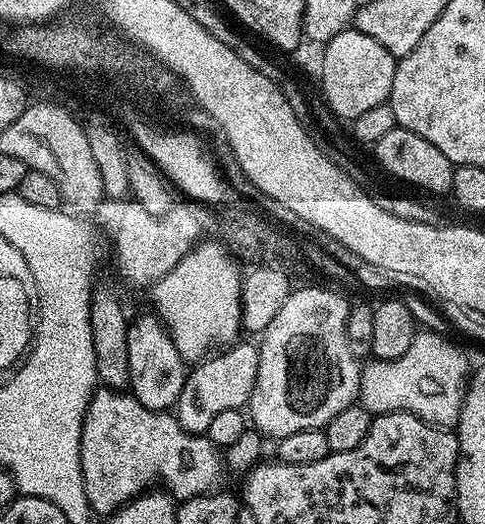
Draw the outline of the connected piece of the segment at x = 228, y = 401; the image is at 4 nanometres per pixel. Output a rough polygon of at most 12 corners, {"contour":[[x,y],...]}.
{"contour":[[231,344],[187,372],[176,416],[205,434],[249,406],[258,345]]}

